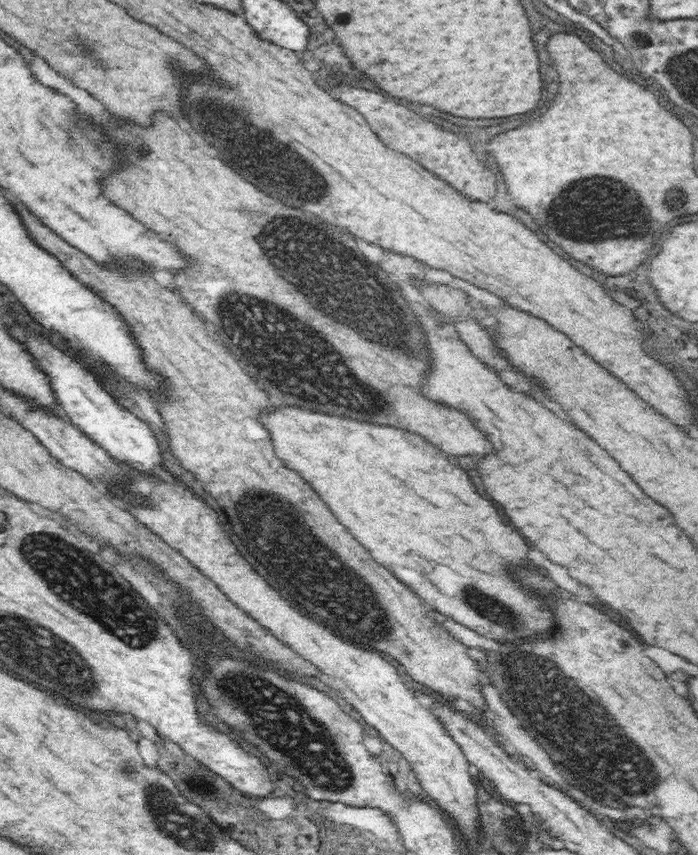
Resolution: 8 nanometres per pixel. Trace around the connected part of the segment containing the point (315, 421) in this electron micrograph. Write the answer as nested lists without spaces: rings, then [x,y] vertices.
[[[282,404],[262,410],[258,422],[270,432],[274,456],[282,460],[288,470],[294,470],[306,480],[356,542],[364,546],[378,564],[390,568],[400,582],[426,600],[429,609],[494,640],[528,638],[552,624],[544,606],[536,598],[524,594],[504,574],[506,564],[526,562],[528,548],[520,536],[514,534],[510,526],[502,524],[502,518],[488,500],[474,492],[466,472],[442,458],[440,450],[422,436],[412,436],[406,430],[392,426],[366,424],[346,416]]]

